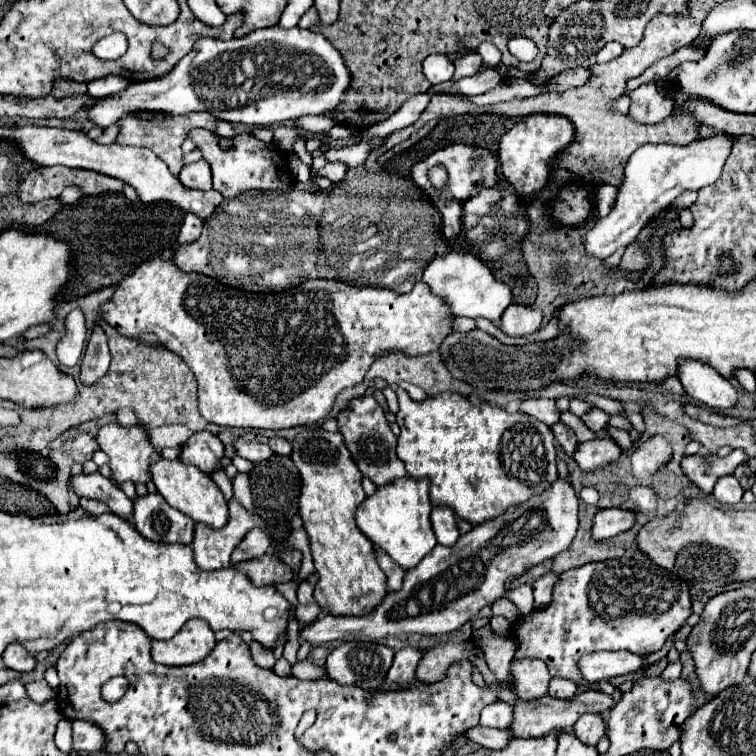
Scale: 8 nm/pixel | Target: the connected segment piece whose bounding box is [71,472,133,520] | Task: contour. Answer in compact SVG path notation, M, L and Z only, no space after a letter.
M95 472L89 476L87 474L73 476L71 486L73 486L77 496L85 496L85 498L105 502L113 514L117 514L125 520L133 518L133 502L125 496L125 492L117 484L113 484L103 474Z

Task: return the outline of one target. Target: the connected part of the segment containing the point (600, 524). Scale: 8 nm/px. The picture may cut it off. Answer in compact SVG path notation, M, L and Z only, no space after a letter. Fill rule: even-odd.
M621 508L599 510L593 518L591 538L595 542L605 542L605 540L615 538L621 532L629 530L633 526L633 522L635 522L635 514L629 510L621 510Z

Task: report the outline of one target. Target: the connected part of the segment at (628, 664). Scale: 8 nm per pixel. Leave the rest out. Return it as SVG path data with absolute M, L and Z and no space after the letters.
M593 652L579 660L579 668L583 678L589 684L595 684L599 680L611 680L617 676L633 674L637 670L645 670L647 662L641 654L629 654L629 652Z

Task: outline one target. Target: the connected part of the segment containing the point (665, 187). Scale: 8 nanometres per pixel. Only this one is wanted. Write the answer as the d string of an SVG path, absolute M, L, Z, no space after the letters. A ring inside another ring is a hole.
M717 134L711 138L695 140L687 146L675 146L675 144L645 144L629 158L625 166L625 178L617 192L615 206L605 218L599 218L599 222L587 232L585 236L585 248L587 254L597 258L611 256L617 248L629 246L635 242L639 232L655 220L663 210L669 208L669 204L685 190L701 190L703 186L713 184L721 176L723 162L731 150L733 136Z

